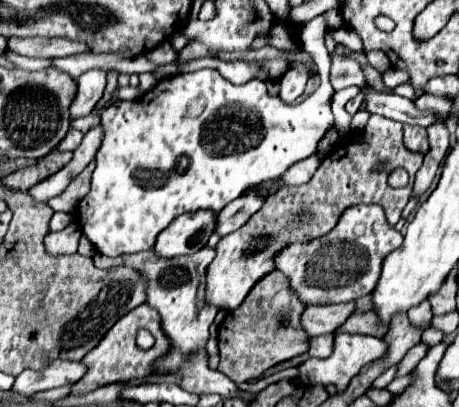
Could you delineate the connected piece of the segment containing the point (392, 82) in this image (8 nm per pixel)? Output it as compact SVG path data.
M390 68L382 75L382 79L386 88L390 90L393 90L402 83L410 82L408 73L397 68Z

